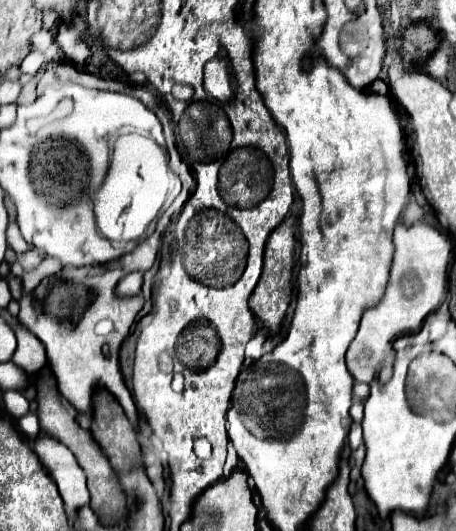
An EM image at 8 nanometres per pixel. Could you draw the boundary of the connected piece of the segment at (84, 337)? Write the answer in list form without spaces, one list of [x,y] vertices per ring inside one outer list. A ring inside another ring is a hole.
[[[158,219],[158,227],[152,233],[152,237],[148,237],[146,241],[142,241],[142,247],[134,247],[134,251],[130,251],[126,257],[120,257],[120,261],[110,261],[106,265],[88,265],[88,267],[64,267],[58,275],[54,277],[46,277],[40,281],[40,285],[24,295],[20,299],[20,313],[18,319],[24,327],[28,327],[30,333],[34,333],[46,347],[46,355],[48,355],[48,365],[56,377],[58,383],[58,391],[60,395],[86,419],[90,419],[90,409],[92,409],[92,401],[94,401],[94,393],[96,389],[106,389],[124,409],[126,417],[132,421],[134,429],[138,429],[138,409],[136,403],[130,395],[130,391],[124,385],[124,377],[120,371],[120,347],[124,343],[124,339],[130,333],[130,327],[136,321],[136,315],[140,311],[128,311],[128,309],[116,309],[116,295],[114,295],[114,287],[116,283],[126,277],[132,271],[148,271],[154,261],[156,255],[160,251],[162,245],[162,233],[166,229],[166,225],[170,223],[170,219]],[[54,279],[60,283],[70,283],[74,289],[82,287],[88,289],[92,293],[92,301],[88,303],[88,307],[84,309],[84,313],[80,315],[80,321],[60,321],[56,317],[52,317],[50,313],[42,311],[42,301],[46,299],[48,291],[54,285]],[[108,343],[112,349],[112,355],[106,359],[102,355],[102,345]]]

